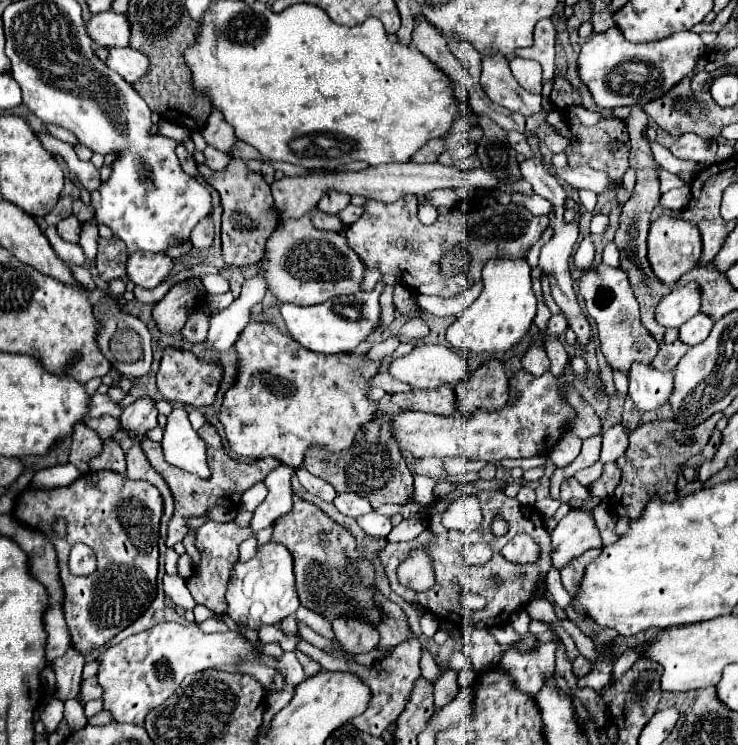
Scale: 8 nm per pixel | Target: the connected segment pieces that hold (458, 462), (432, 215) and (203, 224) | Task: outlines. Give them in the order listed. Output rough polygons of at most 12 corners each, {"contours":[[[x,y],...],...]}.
{"contours":[[[463,458],[443,460],[443,466],[449,474],[465,474]],[[431,204],[419,206],[421,224],[433,224],[437,220],[437,208]],[[205,216],[193,230],[191,242],[207,250],[213,242],[213,220]]]}

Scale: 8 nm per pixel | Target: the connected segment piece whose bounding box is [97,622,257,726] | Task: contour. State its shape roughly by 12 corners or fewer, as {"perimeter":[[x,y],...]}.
{"perimeter":[[161,622],[99,654],[117,722],[143,726],[187,674],[255,662],[233,630]]}

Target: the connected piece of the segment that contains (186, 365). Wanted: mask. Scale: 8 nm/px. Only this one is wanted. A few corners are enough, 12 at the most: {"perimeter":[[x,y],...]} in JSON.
{"perimeter":[[165,348],[157,386],[167,402],[207,408],[223,380],[217,360]]}

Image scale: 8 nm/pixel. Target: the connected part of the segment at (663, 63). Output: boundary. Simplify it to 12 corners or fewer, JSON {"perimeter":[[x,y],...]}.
{"perimeter":[[697,32],[591,34],[577,68],[601,108],[647,104],[695,70]]}

